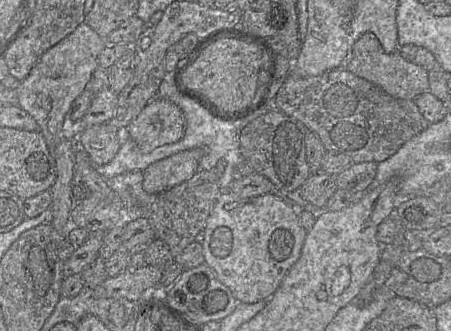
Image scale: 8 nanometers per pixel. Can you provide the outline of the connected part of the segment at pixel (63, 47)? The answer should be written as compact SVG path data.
M85 22L62 39L59 43L42 54L32 67L28 76L16 88L18 105L28 112L37 122L50 154L54 157L55 148L63 138L63 123L74 100L82 94L90 81L92 74L99 67L98 56L106 46L106 40L95 32Z

